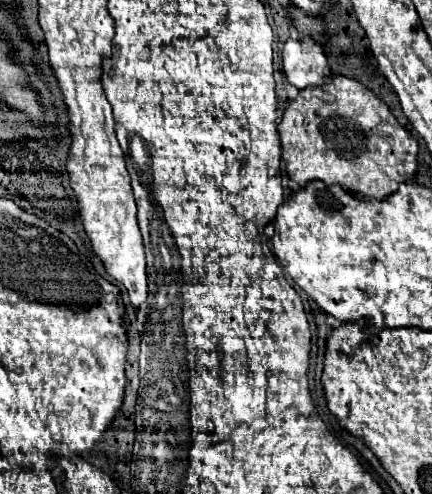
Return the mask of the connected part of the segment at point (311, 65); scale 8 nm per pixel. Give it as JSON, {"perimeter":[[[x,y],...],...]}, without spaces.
{"perimeter":[[[290,38],[284,44],[282,66],[288,82],[298,90],[318,86],[330,78],[330,64],[324,50],[312,40]]]}

